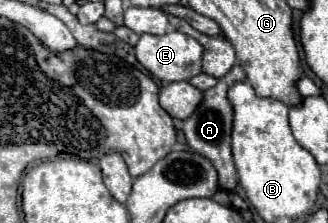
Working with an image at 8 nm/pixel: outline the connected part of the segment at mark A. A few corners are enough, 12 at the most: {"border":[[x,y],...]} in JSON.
{"border":[[240,65],[204,91],[182,125],[190,151],[212,161],[218,185],[238,185],[234,111],[226,93],[246,81]]}

